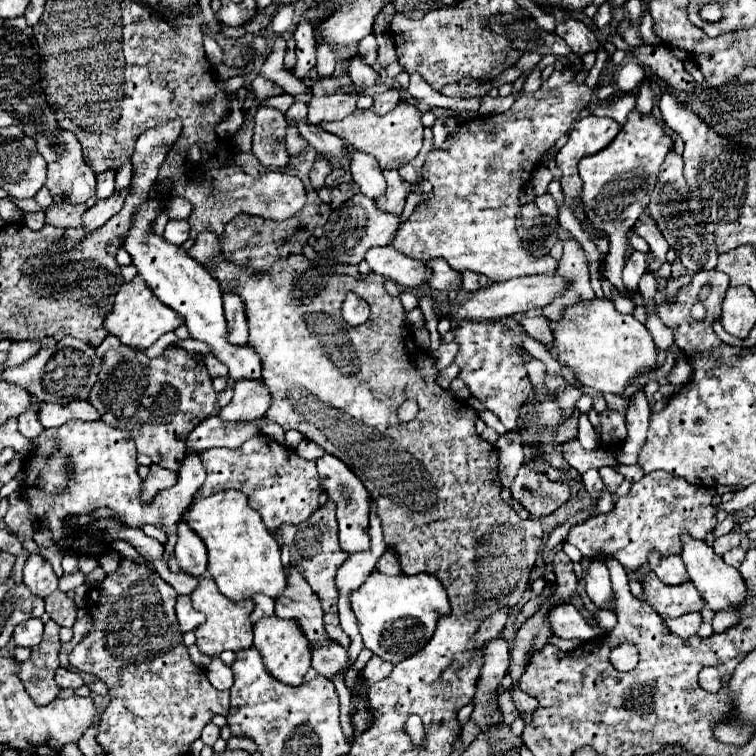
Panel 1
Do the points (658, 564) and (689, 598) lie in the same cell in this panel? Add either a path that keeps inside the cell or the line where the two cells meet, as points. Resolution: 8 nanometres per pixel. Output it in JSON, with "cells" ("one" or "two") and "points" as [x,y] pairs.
{"cells":"two","points":[[651,571],[654,572],[654,574],[658,576],[658,578],[664,584],[678,585],[684,584],[684,582],[689,581]]}

